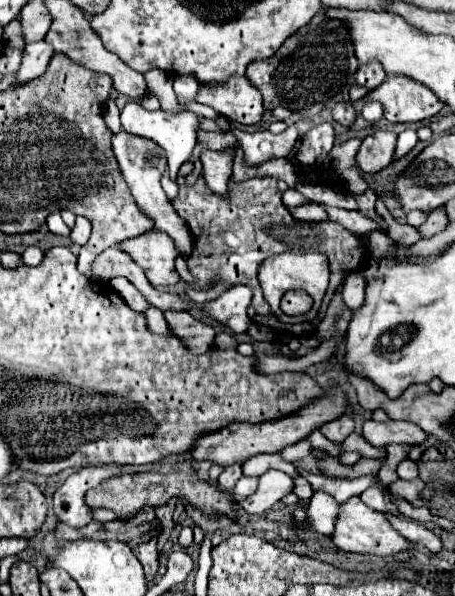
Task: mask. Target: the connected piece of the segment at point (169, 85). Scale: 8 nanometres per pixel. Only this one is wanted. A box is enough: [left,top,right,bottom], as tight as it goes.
[145,70,177,112]

